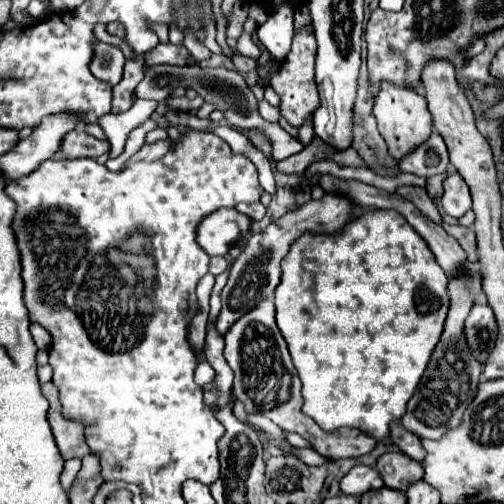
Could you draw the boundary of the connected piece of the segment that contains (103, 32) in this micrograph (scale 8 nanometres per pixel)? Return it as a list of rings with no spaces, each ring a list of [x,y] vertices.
[[[96,24],[94,32],[98,40],[106,44],[118,47],[124,53],[126,61],[132,58],[132,49],[125,43],[123,39],[109,34],[104,24]]]

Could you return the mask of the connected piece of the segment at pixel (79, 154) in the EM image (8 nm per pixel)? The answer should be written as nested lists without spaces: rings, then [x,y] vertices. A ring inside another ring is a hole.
[[[73,130],[73,132],[67,132],[67,136],[61,142],[61,156],[63,158],[97,158],[109,152],[109,148],[111,148],[109,142],[101,142],[83,130]]]

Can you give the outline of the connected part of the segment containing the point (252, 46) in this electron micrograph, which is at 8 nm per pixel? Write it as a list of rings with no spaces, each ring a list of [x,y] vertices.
[[[247,32],[241,34],[241,38],[239,38],[239,42],[237,42],[237,50],[239,50],[239,54],[249,56],[249,58],[253,58],[253,60],[259,60],[259,56],[261,56],[259,46],[251,40],[251,36],[249,36]]]

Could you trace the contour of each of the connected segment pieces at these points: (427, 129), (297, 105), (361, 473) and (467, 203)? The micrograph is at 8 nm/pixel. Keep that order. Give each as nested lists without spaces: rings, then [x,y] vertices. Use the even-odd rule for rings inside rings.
[[[383,82],[379,86],[379,94],[375,96],[373,114],[377,118],[377,126],[381,136],[389,146],[389,154],[399,160],[411,150],[415,150],[421,142],[425,142],[431,134],[431,114],[427,110],[427,100],[423,94],[415,92],[411,86],[397,86],[391,82]]]
[[[311,28],[299,30],[295,32],[293,38],[293,46],[291,52],[287,54],[287,58],[283,60],[279,72],[271,78],[271,86],[273,90],[279,94],[281,98],[281,116],[291,124],[291,126],[301,126],[307,118],[313,116],[315,108],[319,106],[319,94],[313,82],[313,68],[315,68],[315,52],[317,52],[317,44],[315,44],[315,36]]]
[[[355,466],[341,480],[341,492],[351,496],[361,496],[369,490],[379,490],[383,486],[385,484],[381,480],[381,474],[371,466]]]
[[[449,170],[449,176],[447,180],[443,182],[443,200],[441,200],[441,206],[443,210],[453,216],[453,218],[461,218],[465,212],[471,210],[471,194],[469,194],[469,188],[465,184],[465,180],[455,172],[455,170]]]

